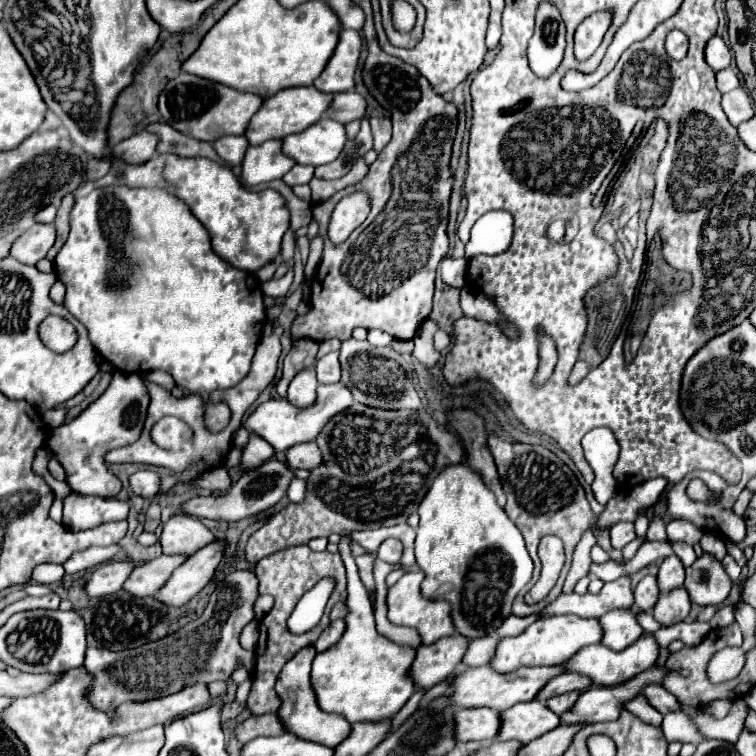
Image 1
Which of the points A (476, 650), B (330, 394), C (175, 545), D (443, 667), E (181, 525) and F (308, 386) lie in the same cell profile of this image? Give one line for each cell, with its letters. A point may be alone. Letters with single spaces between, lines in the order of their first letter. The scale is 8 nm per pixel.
A
B
C E
D
F

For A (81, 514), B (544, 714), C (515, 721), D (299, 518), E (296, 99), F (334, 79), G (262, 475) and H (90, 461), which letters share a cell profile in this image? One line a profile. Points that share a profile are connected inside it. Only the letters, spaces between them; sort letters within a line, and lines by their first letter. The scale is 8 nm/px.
A
B C
D
E
F
G
H

